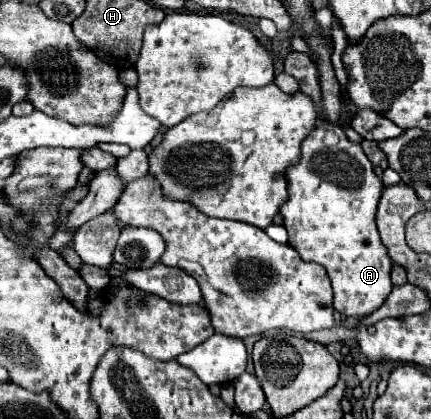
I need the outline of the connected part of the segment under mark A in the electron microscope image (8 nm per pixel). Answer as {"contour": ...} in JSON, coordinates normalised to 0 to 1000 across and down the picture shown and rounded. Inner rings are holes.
{"contour":[[[742,272],[733,305],[701,339],[701,368],[687,391],[664,406],[668,425],[668,477],[650,492],[659,520],[659,544],[668,554],[668,578],[691,597],[696,616],[710,625],[733,625],[756,640],[761,663],[775,687],[775,735],[794,754],[854,754],[877,740],[900,702],[910,697],[905,644],[910,621],[877,563],[872,544],[872,492],[886,463],[886,430],[868,415],[863,387],[849,377],[831,339],[807,334],[789,296],[761,296]]]}

